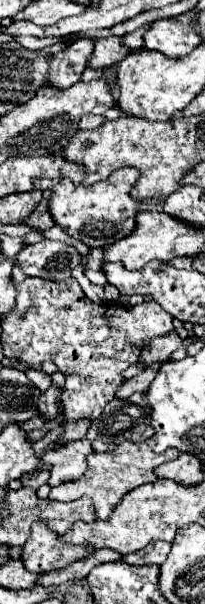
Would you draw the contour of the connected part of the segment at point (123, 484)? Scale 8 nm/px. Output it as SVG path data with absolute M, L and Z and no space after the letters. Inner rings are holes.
M125 439L123 443L119 443L113 451L107 453L91 453L87 457L89 469L87 473L77 479L77 481L69 481L69 483L61 483L57 487L51 489L49 497L55 501L73 501L79 499L83 495L91 497L95 503L95 511L99 519L107 519L111 515L111 511L115 509L117 503L121 503L123 495L129 493L131 489L143 485L143 483L153 483L157 481L155 475L155 467L159 467L159 463L172 461L179 457L181 452L176 448L168 449L165 453L158 454L153 451L155 447L155 439L145 439L143 443L135 443L131 439Z

